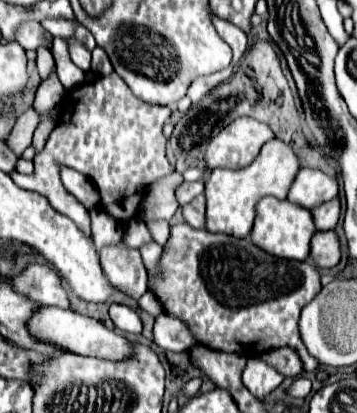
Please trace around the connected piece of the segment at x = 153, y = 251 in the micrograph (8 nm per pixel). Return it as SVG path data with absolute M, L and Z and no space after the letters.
M150 241L140 248L143 263L149 276L160 276L158 261L162 255L163 247L160 247L156 241Z

